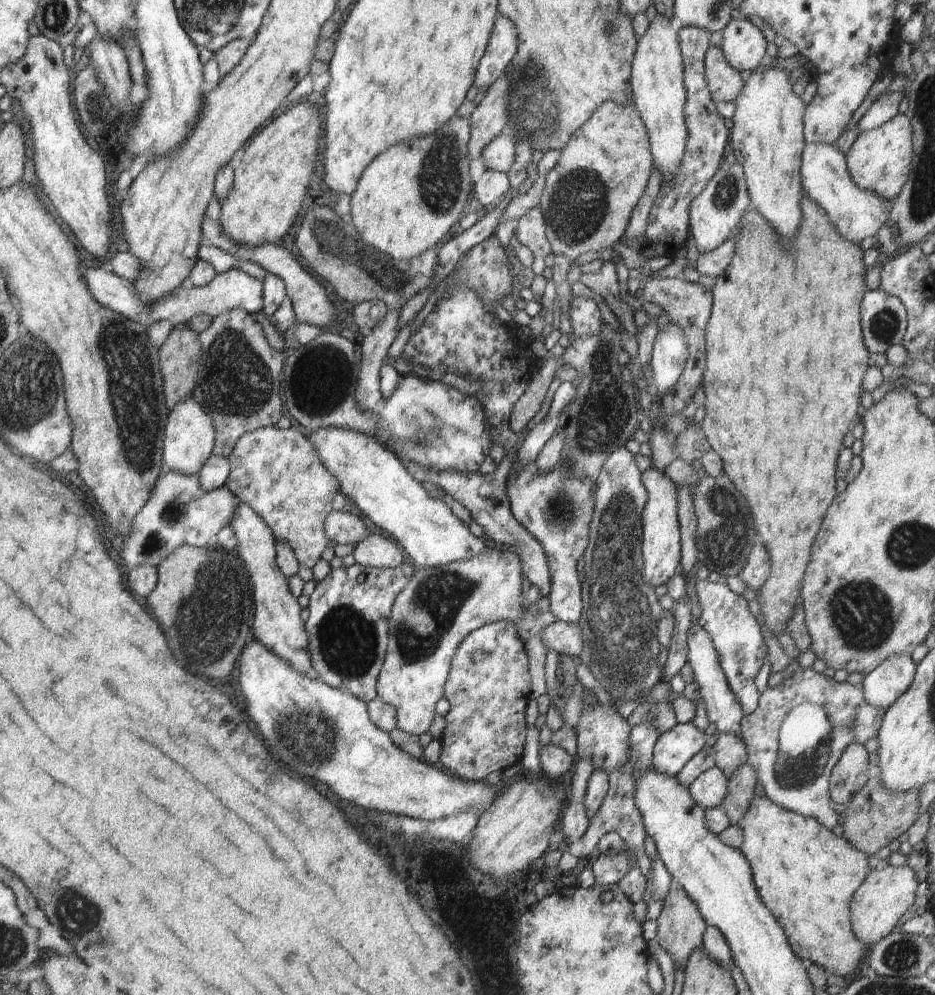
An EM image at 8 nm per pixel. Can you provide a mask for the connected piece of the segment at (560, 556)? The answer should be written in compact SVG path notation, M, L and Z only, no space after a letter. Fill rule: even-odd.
M560 461L552 472L540 474L535 462L510 471L506 494L512 516L526 528L544 548L550 568L550 612L558 621L579 624L582 618L580 574L576 571L578 559L588 546L590 520L594 514L594 484L591 478L574 478L568 462Z

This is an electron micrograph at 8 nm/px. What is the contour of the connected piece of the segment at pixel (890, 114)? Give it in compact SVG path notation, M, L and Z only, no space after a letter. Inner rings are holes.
M890 89L888 93L878 98L860 120L858 136L862 132L870 132L870 130L882 126L882 124L894 118L896 114L899 114L900 100L902 100L901 91L894 89Z

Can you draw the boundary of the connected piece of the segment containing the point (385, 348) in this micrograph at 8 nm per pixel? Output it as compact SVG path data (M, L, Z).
M388 310L386 318L364 337L358 368L356 404L364 412L373 412L382 400L379 370L386 361L392 342L397 335L399 311Z

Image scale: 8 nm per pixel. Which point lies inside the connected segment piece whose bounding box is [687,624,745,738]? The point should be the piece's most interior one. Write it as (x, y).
(722, 708)

